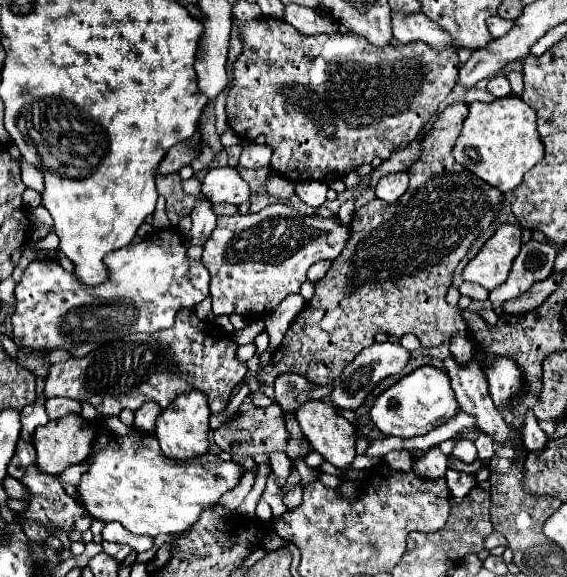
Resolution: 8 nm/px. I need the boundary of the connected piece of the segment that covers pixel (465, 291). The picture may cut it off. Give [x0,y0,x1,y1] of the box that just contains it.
[458,281,488,301]

